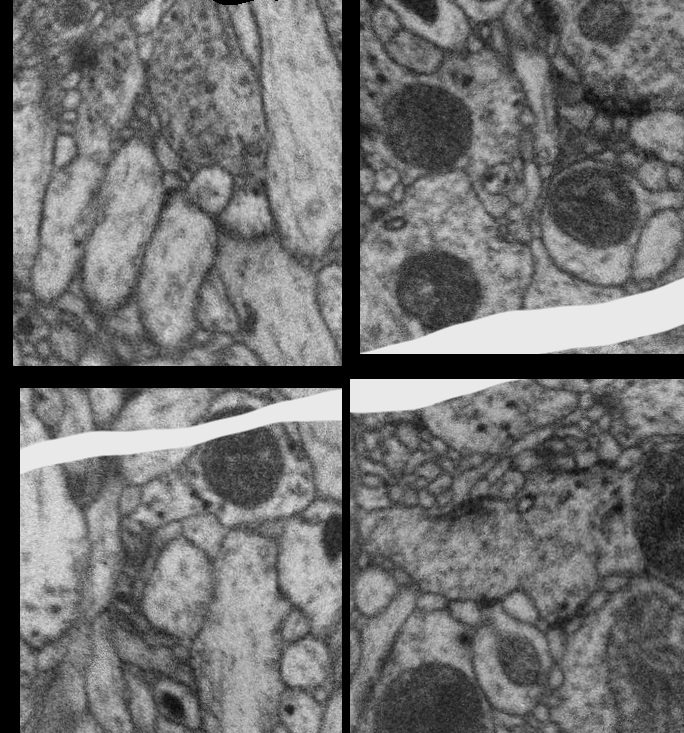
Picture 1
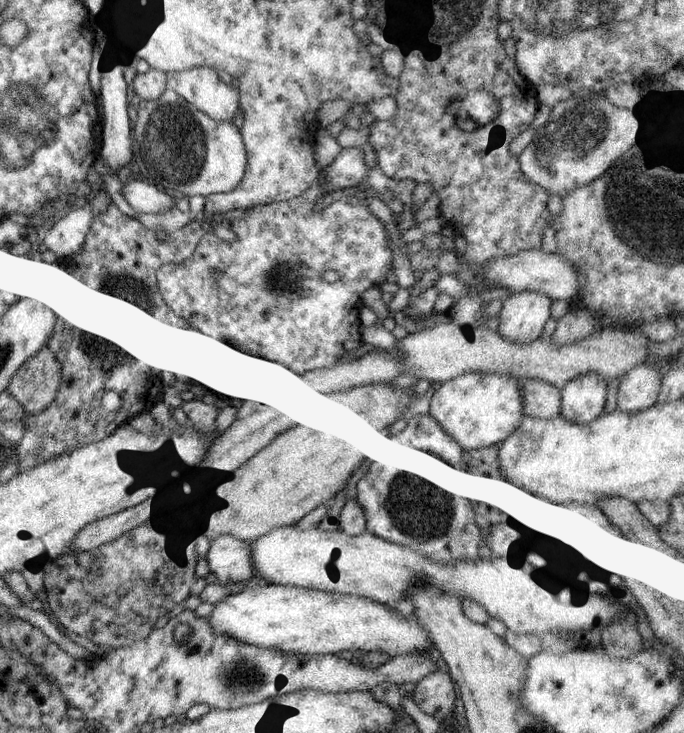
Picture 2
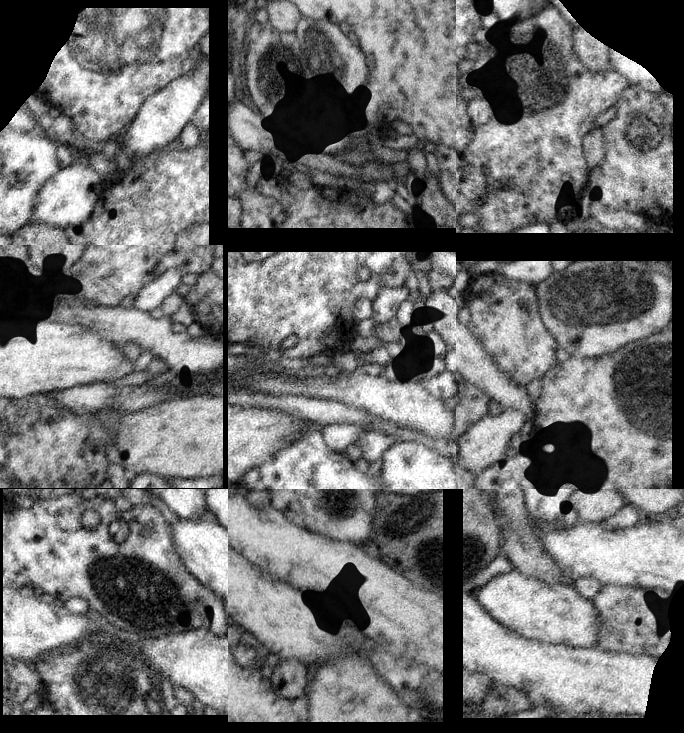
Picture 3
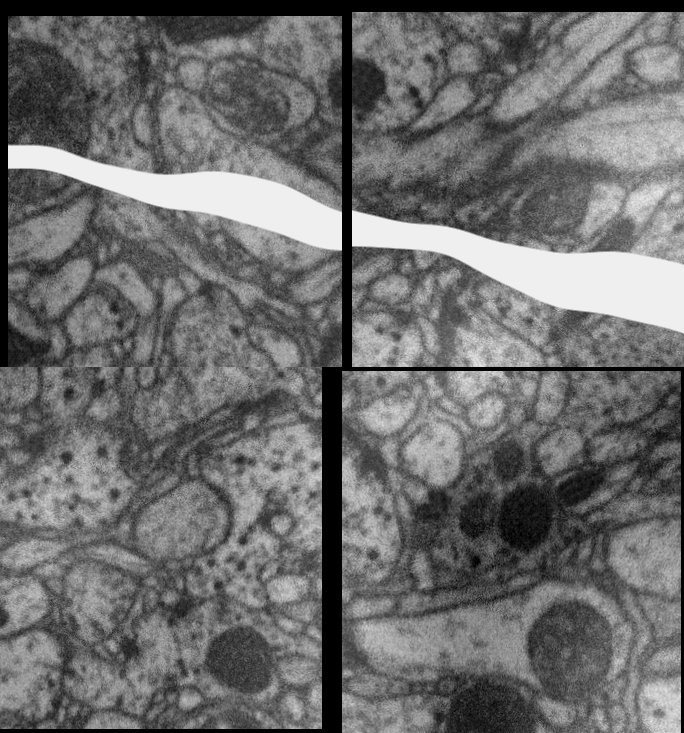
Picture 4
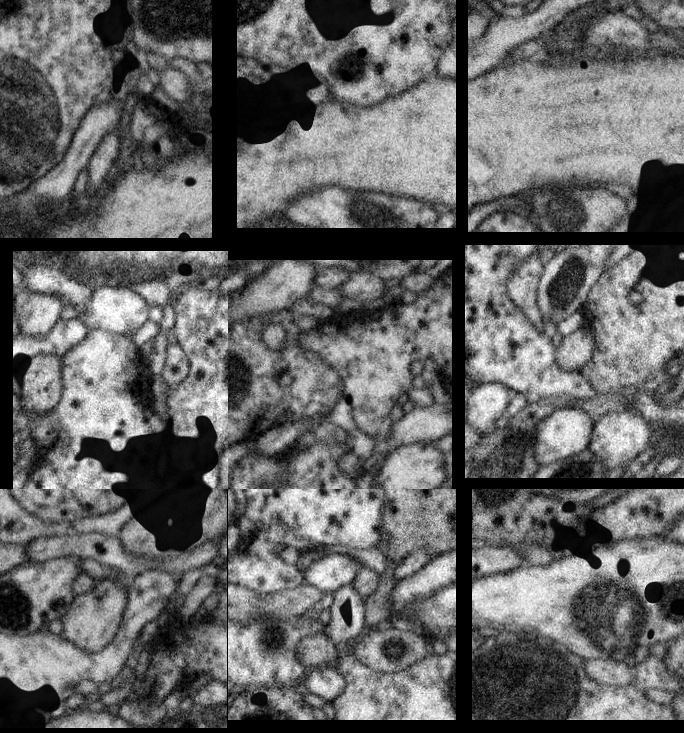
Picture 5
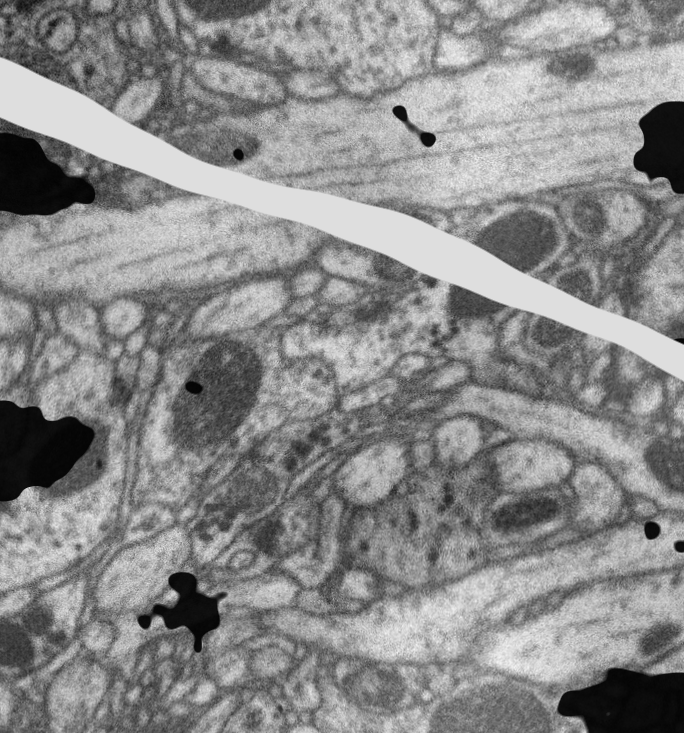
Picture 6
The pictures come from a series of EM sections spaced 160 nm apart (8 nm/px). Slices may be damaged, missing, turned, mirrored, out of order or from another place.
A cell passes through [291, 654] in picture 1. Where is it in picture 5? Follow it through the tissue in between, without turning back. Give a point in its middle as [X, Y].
[567, 432]

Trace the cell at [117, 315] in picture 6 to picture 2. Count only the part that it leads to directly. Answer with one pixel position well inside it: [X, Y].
[28, 323]

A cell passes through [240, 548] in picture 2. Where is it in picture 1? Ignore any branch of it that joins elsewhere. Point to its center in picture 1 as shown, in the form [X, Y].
[211, 187]

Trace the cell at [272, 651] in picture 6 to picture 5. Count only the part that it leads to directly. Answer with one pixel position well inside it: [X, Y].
[316, 651]

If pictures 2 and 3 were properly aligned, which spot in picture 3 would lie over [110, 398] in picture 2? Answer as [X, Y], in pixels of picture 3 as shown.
[117, 281]

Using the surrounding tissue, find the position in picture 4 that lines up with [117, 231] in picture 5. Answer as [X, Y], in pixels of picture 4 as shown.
[143, 258]

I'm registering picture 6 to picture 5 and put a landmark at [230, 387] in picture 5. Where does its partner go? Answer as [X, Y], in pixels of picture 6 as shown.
[225, 387]

